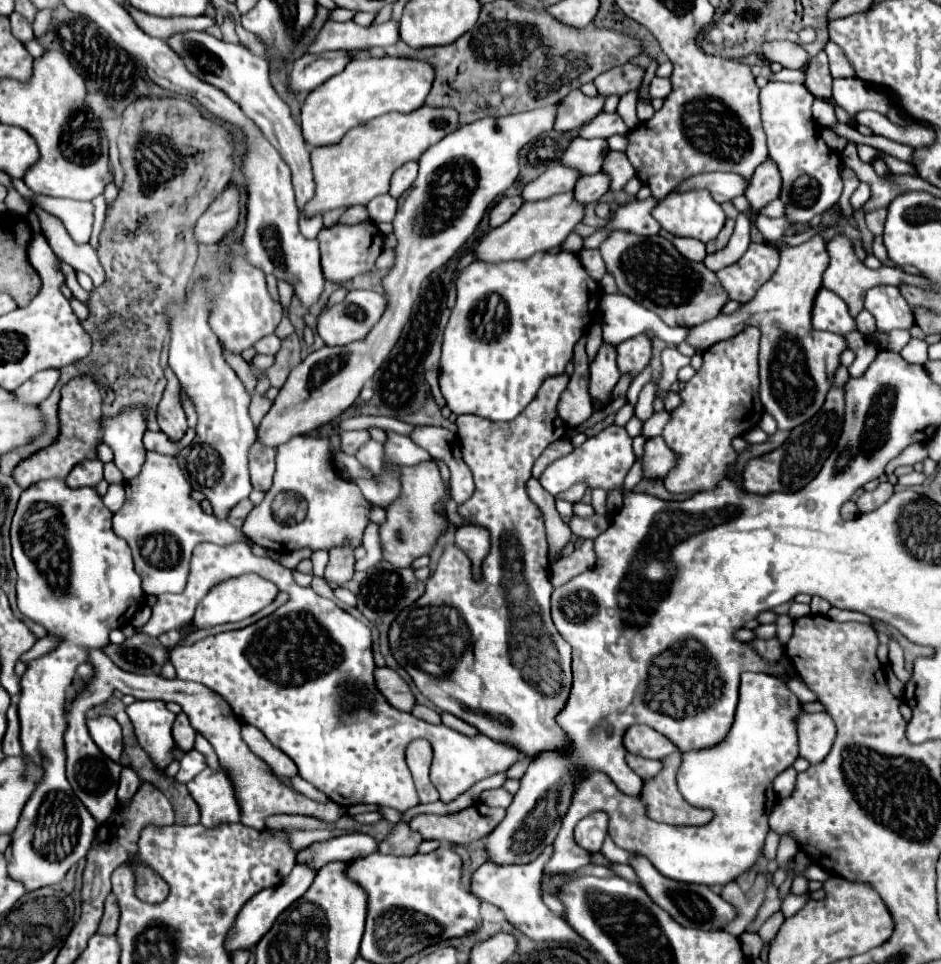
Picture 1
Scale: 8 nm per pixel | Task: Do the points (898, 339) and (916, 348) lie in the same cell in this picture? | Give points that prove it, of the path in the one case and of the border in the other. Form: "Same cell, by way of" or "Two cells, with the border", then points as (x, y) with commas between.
Two cells, with the border (900, 354), (901, 350), (907, 345), (907, 343), (912, 337)

